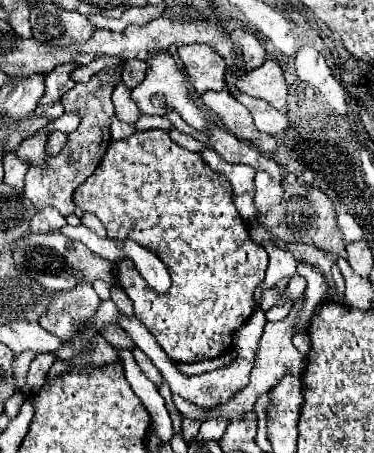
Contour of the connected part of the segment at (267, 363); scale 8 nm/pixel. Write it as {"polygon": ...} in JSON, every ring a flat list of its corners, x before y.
{"polygon":[[303,298,291,308,291,312,289,312,289,316,287,316,285,320,281,320,281,322,267,322,267,324,265,324,265,330,263,330,261,338,259,338,259,344,257,344,255,362,253,362,253,370,251,370,247,388,239,390,227,404,223,404,223,406,219,406,219,408,211,408,211,410,203,410,203,408,201,408,201,412,205,412,203,418,207,418,207,414,215,410,215,416,231,414,229,420,235,420,235,416,243,416,243,412,251,412,251,410,253,410,253,404,255,404,255,400,257,400,257,396,263,394,263,392,269,392,269,390,271,390,273,386,277,386,287,374,297,376,297,378,303,376,303,368,307,368,307,356,301,354,301,352,291,344,291,338,295,336,295,320,297,320,297,316,299,316,301,304,303,304]]}

